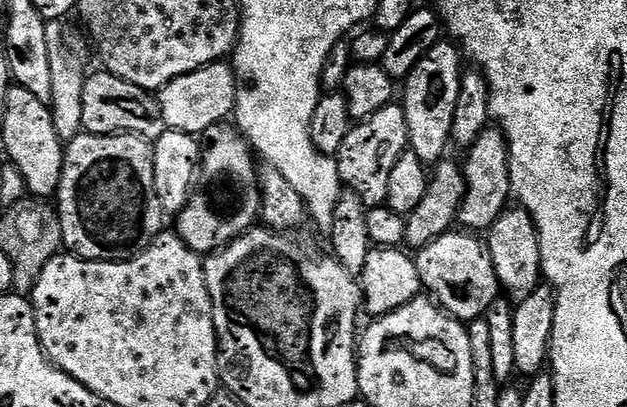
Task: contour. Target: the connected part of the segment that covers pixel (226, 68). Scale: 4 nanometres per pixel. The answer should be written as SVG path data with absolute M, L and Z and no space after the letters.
M229 62L213 63L173 79L168 86L157 92L156 98L169 130L202 137L212 128L225 124L226 118L229 120L233 116L234 103L238 99L238 78Z

